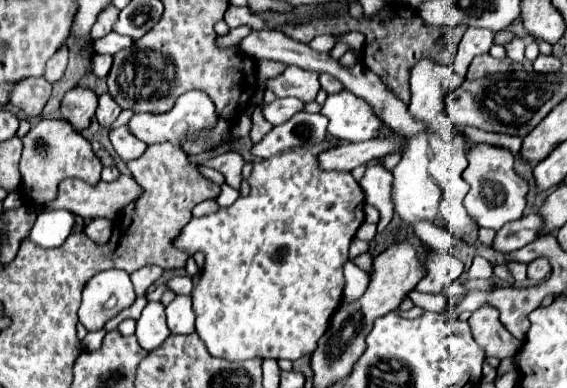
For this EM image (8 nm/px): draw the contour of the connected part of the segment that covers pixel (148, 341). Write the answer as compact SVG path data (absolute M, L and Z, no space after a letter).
M150 301L144 307L144 311L142 311L138 321L124 319L118 325L118 331L122 335L134 335L134 331L136 331L138 343L146 351L152 351L152 349L160 347L164 343L164 339L170 337L170 331L168 331L166 319L164 319L164 305L160 301Z

